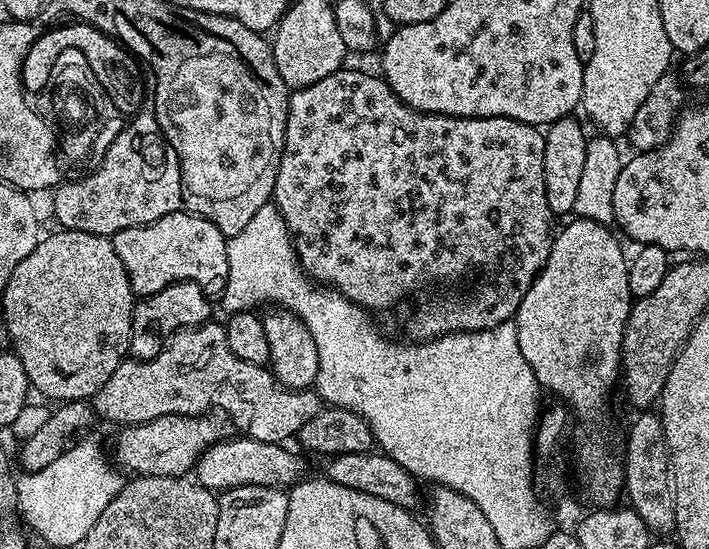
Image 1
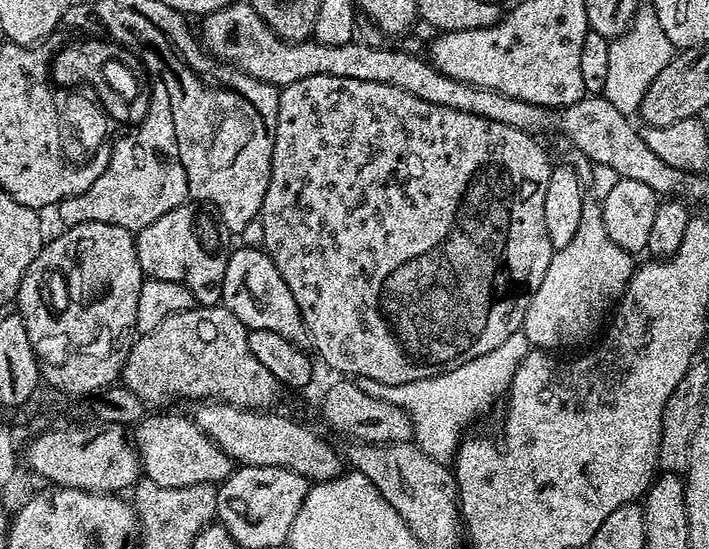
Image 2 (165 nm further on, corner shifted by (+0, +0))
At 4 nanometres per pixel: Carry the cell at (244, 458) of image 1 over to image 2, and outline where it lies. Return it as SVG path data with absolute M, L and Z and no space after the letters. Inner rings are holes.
M148 414L134 428L136 452L140 455L140 466L147 479L164 487L192 487L199 483L219 485L234 471L234 461L209 438L196 424L184 416L164 416L168 414Z

